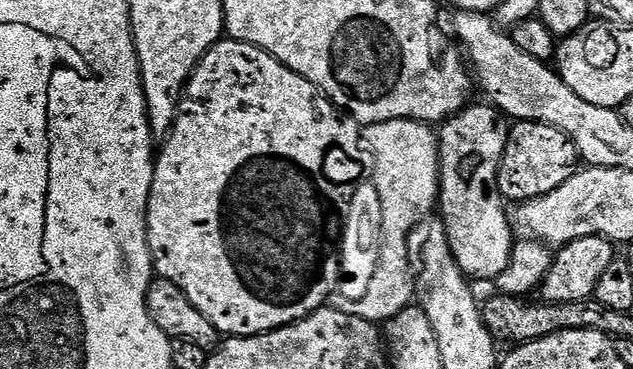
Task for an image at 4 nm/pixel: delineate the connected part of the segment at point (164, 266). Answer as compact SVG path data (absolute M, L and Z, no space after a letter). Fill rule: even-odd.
M224 37L218 43L213 44L205 53L203 60L196 65L195 72L191 74L191 79L188 81L185 90L183 90L183 98L179 100L179 112L175 118L175 123L171 126L170 131L167 132L162 143L163 148L160 151L158 148L157 154L155 155L153 185L151 186L149 205L147 206L147 240L149 241L149 249L151 250L153 271L158 278L173 281L173 285L177 285L177 289L181 289L181 293L185 293L185 297L189 297L189 301L193 301L193 305L197 305L197 309L201 309L201 313L205 313L205 317L209 317L209 321L213 321L213 325L219 330L220 336L264 335L266 331L276 331L279 327L288 327L291 323L296 323L297 320L304 319L306 315L312 315L314 311L319 310L320 307L324 306L330 300L327 298L333 295L333 292L336 290L336 283L339 277L340 240L344 235L344 227L347 223L347 211L350 209L350 202L353 199L354 191L361 184L368 182L372 178L375 169L375 159L371 156L370 150L365 146L360 124L356 123L350 117L344 117L339 108L319 88L312 85L305 77L293 73L293 69L289 69L284 63L277 61L268 51L262 51L260 47L254 47L248 43L242 43L236 39Z

